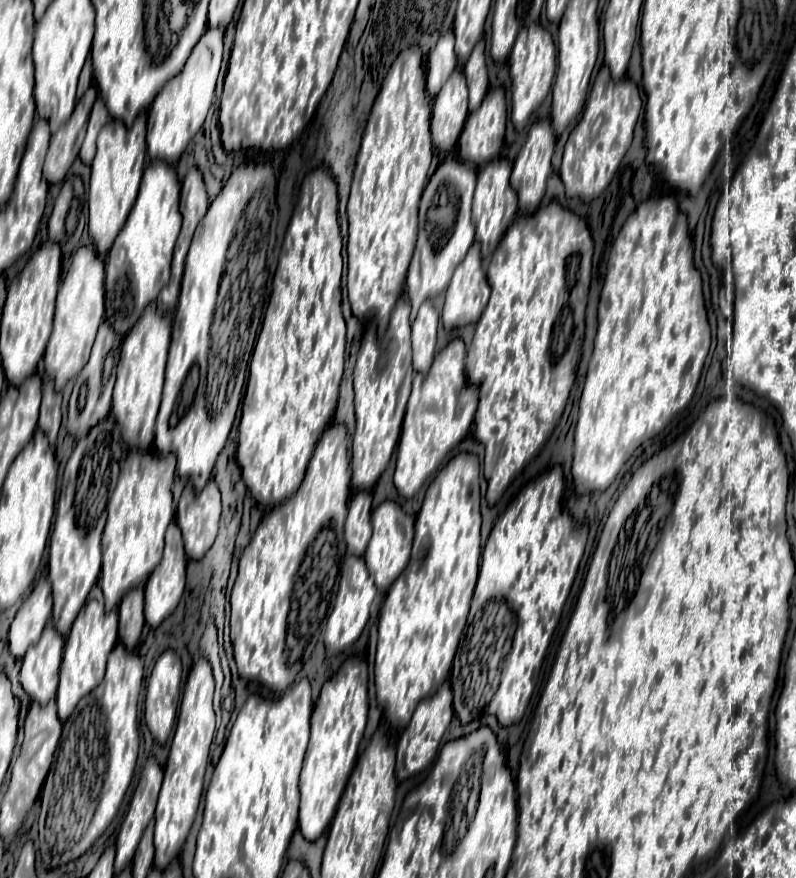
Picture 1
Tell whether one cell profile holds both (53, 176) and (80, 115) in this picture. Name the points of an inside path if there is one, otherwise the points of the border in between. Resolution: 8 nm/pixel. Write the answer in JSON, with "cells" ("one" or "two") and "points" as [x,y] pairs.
{"cells":"one","points":[[67,146]]}

